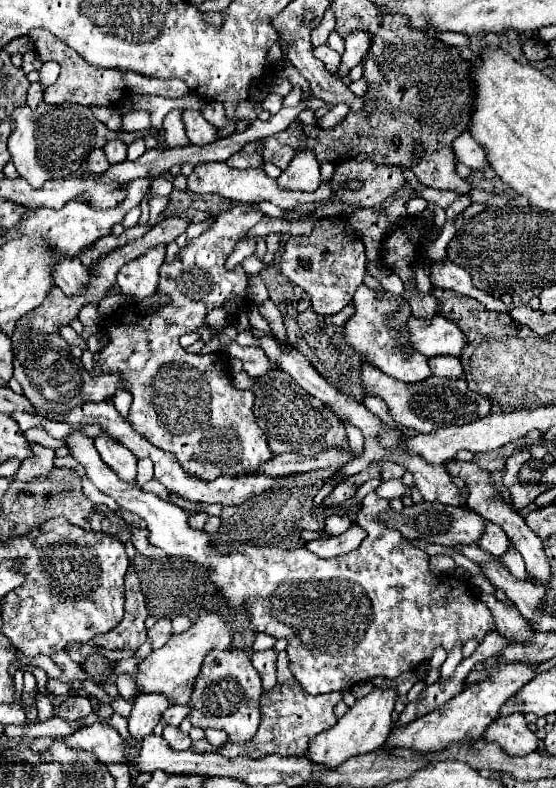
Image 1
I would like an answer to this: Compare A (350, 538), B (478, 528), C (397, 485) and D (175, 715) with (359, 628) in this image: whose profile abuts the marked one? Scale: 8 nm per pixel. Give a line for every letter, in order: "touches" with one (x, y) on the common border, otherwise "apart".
A: touches (345, 552)
B: touches (396, 530)
C: touches (380, 496)
D: apart

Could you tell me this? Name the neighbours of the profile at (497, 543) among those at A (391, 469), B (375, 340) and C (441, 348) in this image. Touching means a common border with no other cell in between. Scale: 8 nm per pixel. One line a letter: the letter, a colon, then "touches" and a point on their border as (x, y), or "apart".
A: apart
B: apart
C: apart

